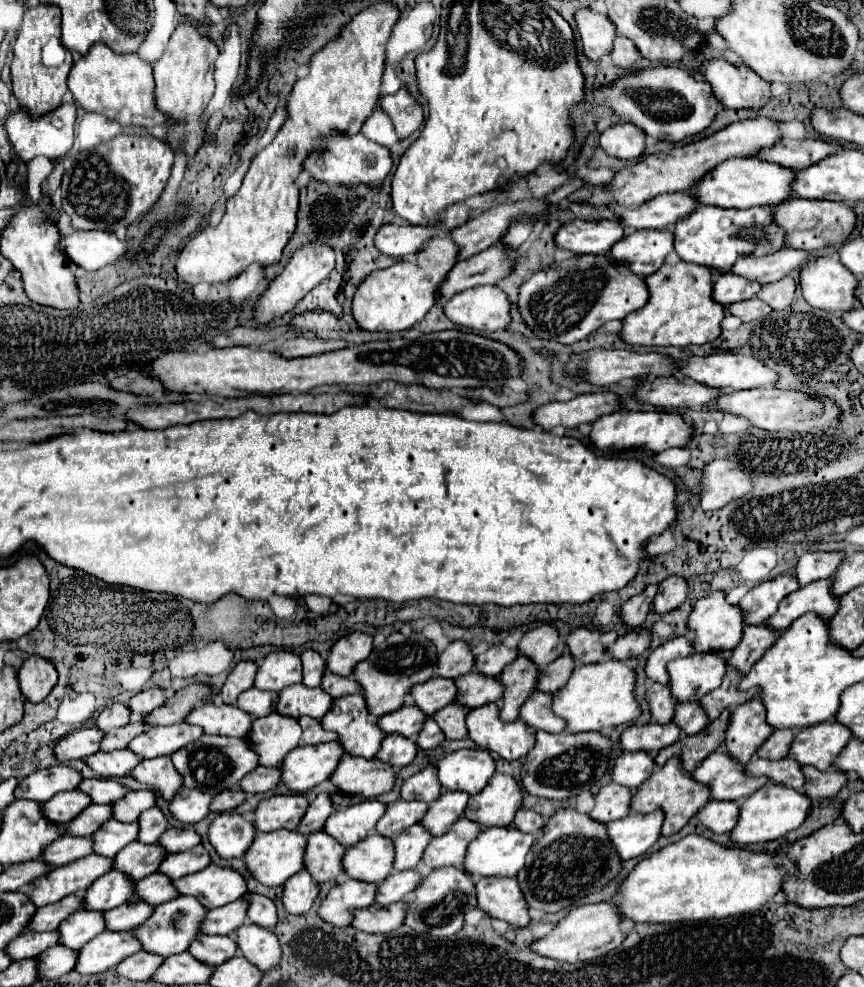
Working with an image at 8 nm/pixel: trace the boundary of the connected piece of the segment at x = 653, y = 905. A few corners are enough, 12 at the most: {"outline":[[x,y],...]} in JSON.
{"outline":[[688,834],[620,886],[634,922],[762,912],[798,878],[778,852]]}

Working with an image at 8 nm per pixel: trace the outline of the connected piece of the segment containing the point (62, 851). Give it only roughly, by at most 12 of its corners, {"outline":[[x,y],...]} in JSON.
{"outline":[[62,836],[42,860],[64,866],[94,852],[94,840]]}

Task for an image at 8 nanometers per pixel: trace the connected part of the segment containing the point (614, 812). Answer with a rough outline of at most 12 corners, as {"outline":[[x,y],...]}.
{"outline":[[606,784],[590,816],[612,822],[630,814],[634,792]]}

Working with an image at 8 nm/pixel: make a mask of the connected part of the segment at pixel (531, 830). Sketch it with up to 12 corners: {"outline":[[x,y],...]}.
{"outline":[[520,810],[514,826],[528,834],[538,834],[546,820],[534,810]]}

